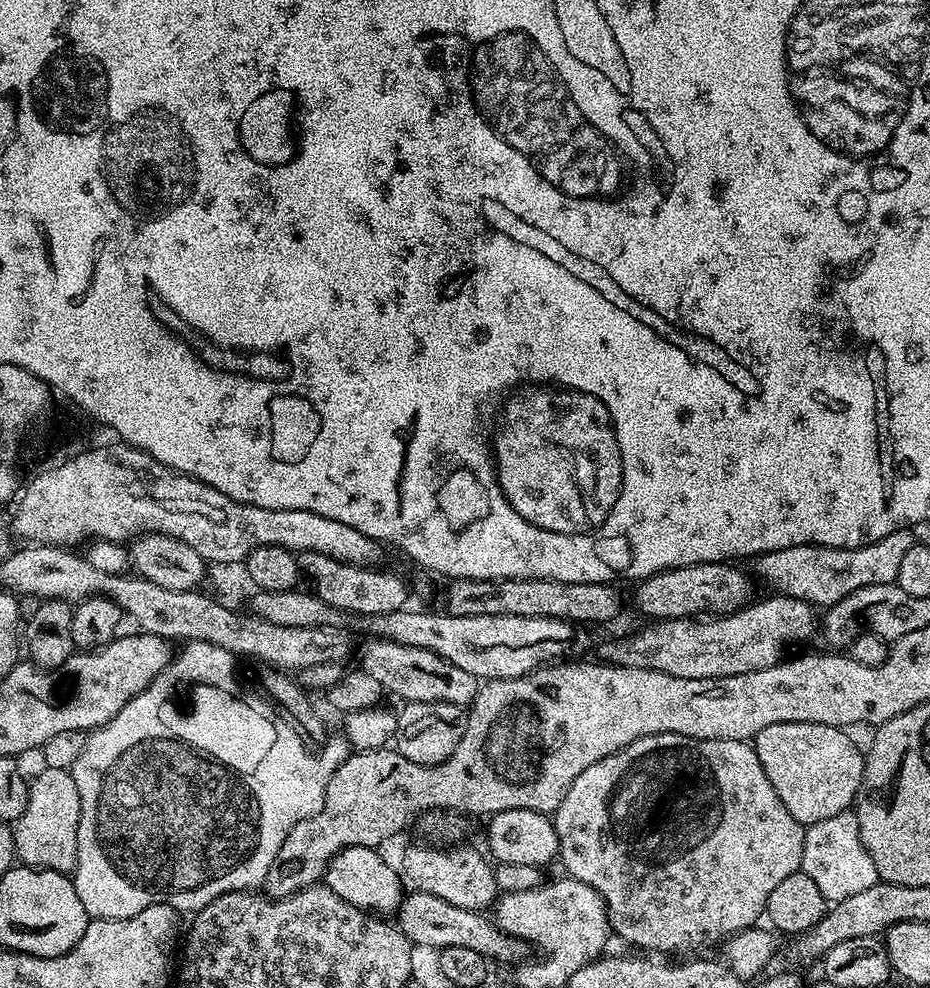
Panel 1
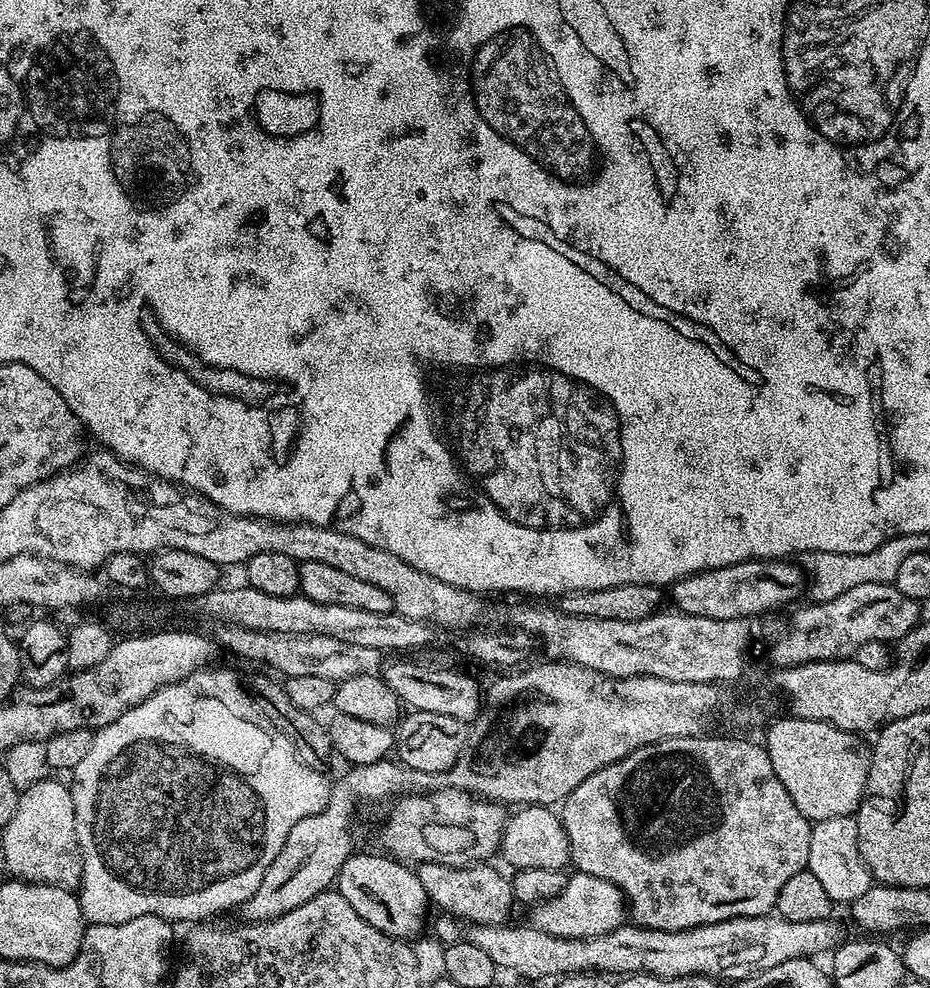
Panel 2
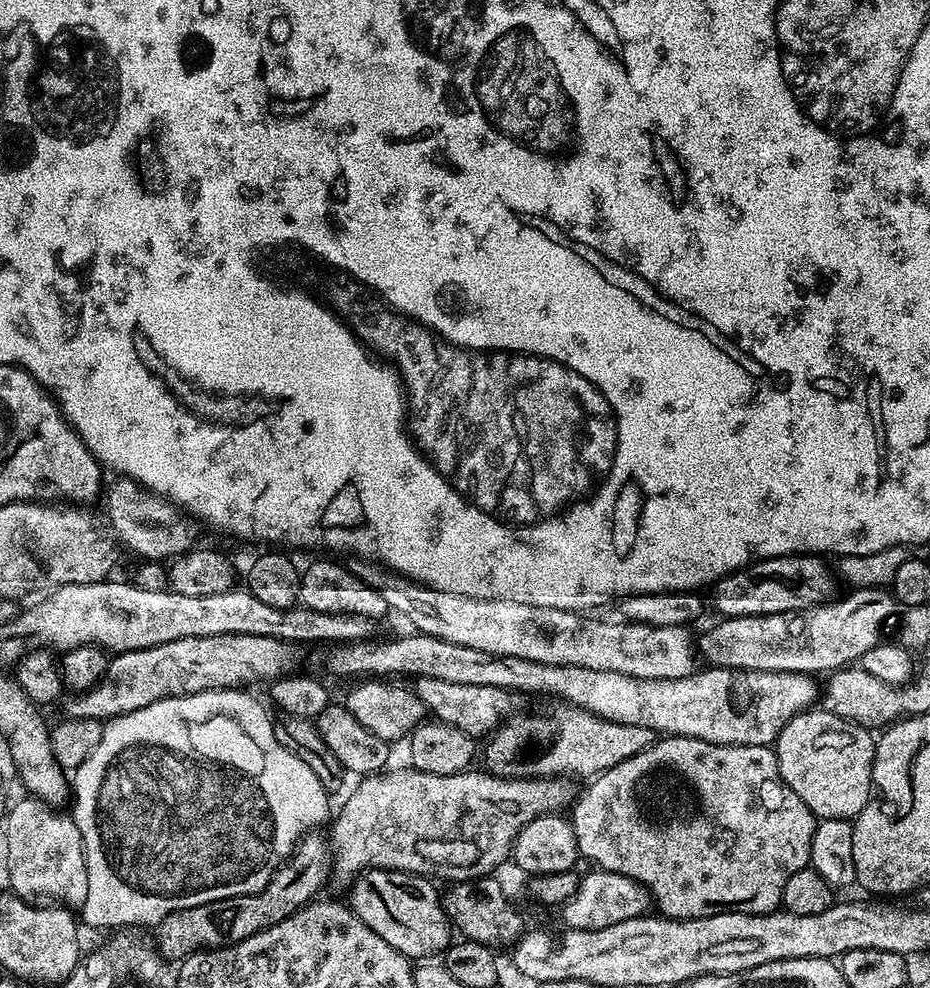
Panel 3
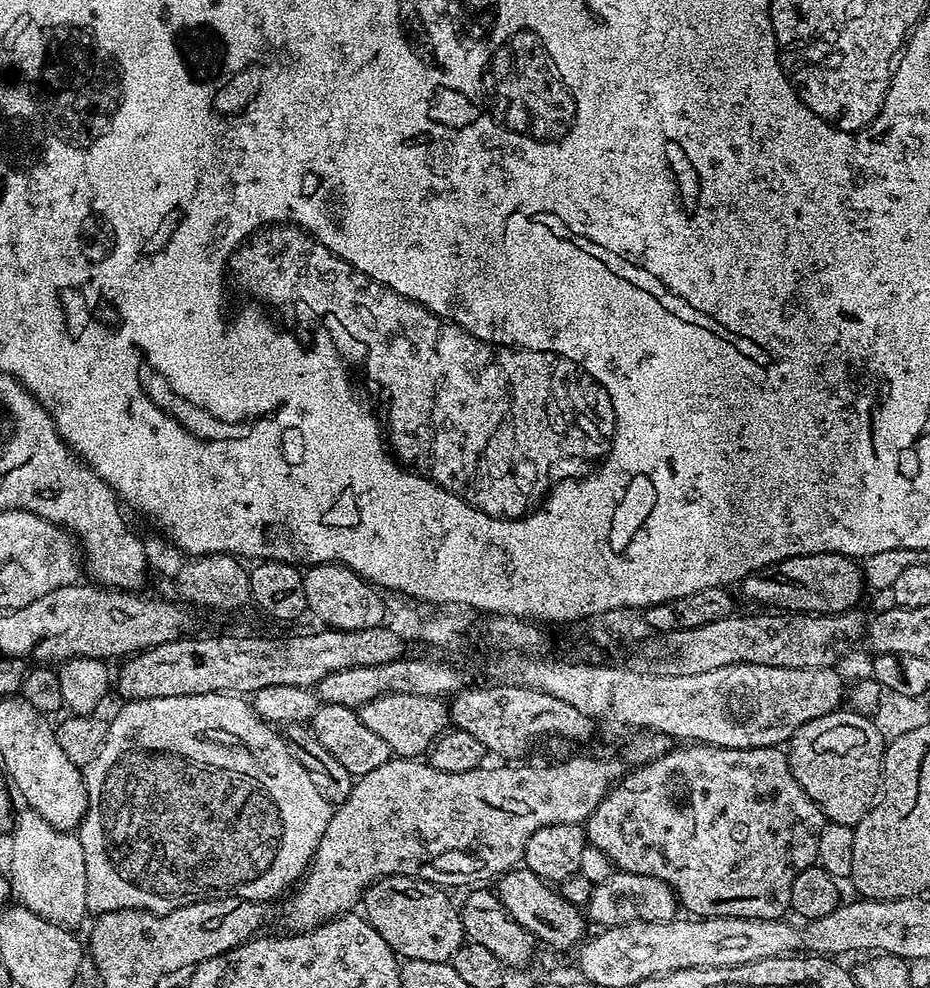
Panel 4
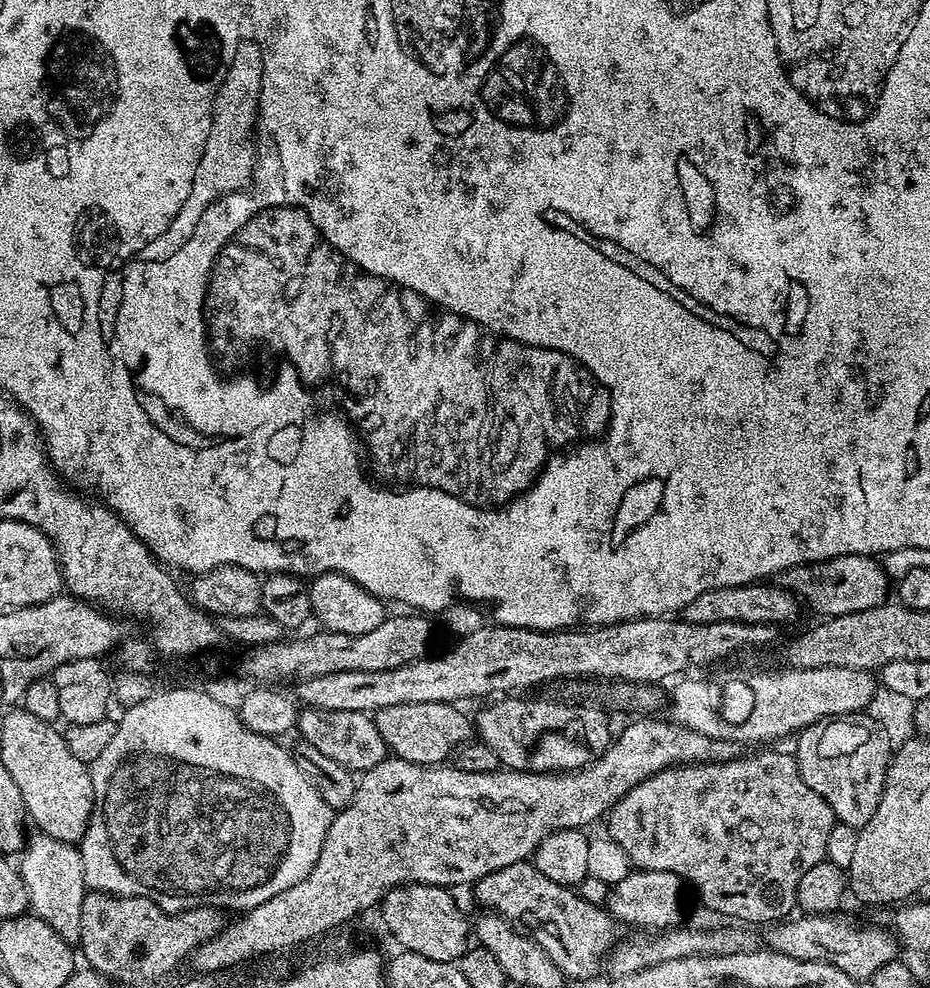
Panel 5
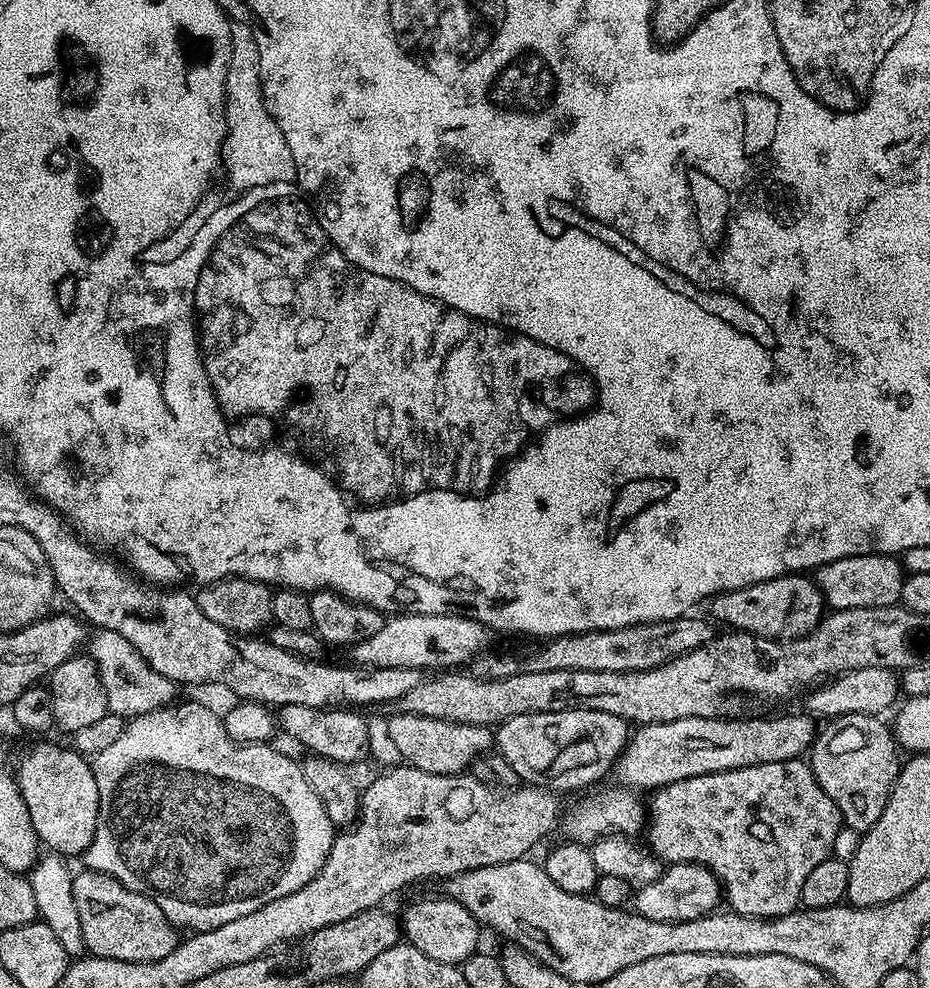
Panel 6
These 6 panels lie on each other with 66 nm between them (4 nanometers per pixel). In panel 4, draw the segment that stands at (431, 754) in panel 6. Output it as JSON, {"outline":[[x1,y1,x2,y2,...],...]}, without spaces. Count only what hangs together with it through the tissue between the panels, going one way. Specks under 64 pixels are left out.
{"outline":[[386,694,366,702,358,709,362,723,374,730,386,746,400,758,420,758,450,724,450,708,439,696,422,694]]}

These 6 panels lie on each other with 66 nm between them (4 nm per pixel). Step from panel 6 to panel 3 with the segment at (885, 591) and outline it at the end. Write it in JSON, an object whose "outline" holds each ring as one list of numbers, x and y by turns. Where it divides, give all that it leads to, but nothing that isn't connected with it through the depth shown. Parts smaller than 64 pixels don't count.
{"outline":[[816,554,757,560,755,564,748,564,717,580,711,589,712,604,724,618,797,612,803,608,826,604,837,595,836,584,838,585,837,577,833,569,832,572,828,569,827,562,829,563,827,559]]}

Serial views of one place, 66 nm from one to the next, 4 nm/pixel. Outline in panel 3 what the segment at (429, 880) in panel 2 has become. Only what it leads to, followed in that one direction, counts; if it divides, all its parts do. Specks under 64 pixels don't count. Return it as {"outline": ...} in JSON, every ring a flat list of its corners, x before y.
{"outline":[[489,874,478,880,461,880,453,883,447,893,443,893,444,909,452,922,452,927,465,940,476,940,480,944,497,946,515,942,524,935,526,925,520,912,508,901,502,885,495,875]]}

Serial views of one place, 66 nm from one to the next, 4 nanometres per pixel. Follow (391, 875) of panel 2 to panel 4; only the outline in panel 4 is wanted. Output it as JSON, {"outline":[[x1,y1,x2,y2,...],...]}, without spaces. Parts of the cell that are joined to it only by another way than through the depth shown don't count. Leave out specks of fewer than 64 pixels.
{"outline":[[383,876,365,890,362,897,362,915,386,940,397,957,446,964,451,961,454,950,458,950,466,942,464,927,460,921,460,909,455,903,452,905,447,894,449,895,441,885,419,880,417,876]]}

